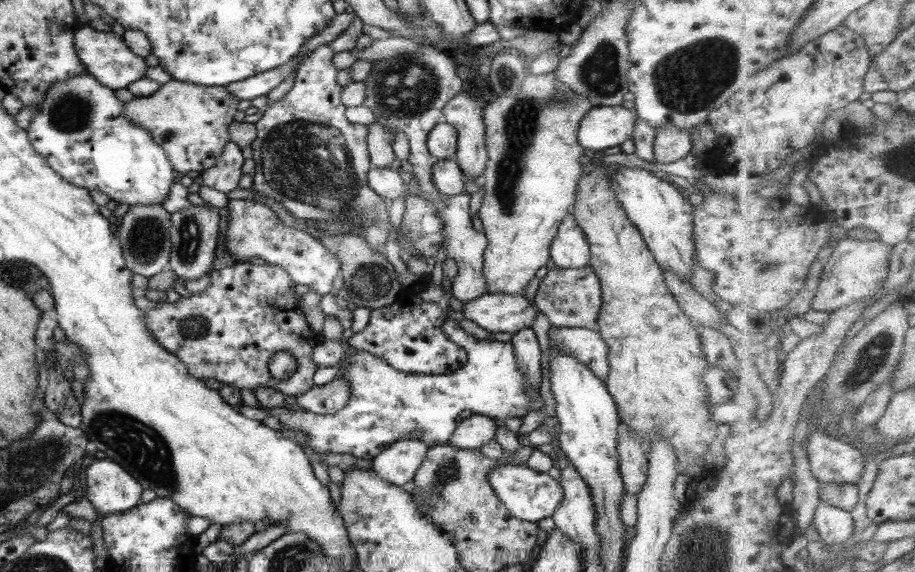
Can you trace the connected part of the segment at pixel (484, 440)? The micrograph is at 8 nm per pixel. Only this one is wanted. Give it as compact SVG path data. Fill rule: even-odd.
M472 413L470 417L458 421L448 442L462 450L480 448L495 440L497 422L490 417Z

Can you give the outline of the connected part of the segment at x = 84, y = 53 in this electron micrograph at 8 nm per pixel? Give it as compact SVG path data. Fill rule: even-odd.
M87 24L78 28L73 37L76 56L80 58L84 67L86 67L86 71L94 76L100 84L117 91L118 89L126 89L136 80L146 77L148 66L145 58L132 52L123 36L115 34L113 31L98 31Z

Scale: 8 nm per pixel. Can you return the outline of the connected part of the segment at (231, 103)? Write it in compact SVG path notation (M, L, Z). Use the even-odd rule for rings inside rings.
M171 79L167 84L160 86L154 95L136 97L134 100L124 103L122 110L130 122L143 126L146 128L146 132L150 132L152 140L166 152L174 170L181 173L194 170L194 172L200 173L214 166L220 159L224 147L230 143L228 128L234 121L234 115L238 112L238 104L239 101L234 96L230 96L230 91L226 91L226 87L200 86L200 84Z

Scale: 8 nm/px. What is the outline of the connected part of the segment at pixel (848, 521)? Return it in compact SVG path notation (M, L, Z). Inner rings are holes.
M823 500L814 523L827 548L834 544L844 544L856 532L856 520L851 512L830 504L829 500Z

